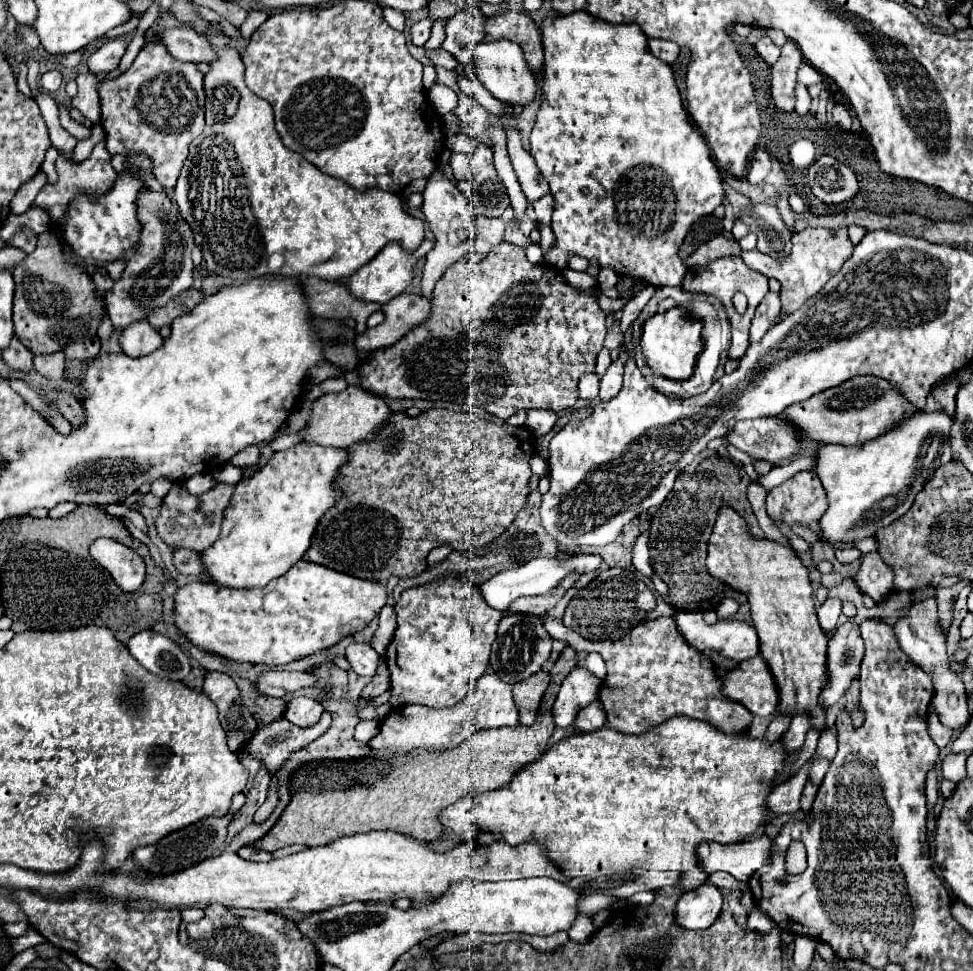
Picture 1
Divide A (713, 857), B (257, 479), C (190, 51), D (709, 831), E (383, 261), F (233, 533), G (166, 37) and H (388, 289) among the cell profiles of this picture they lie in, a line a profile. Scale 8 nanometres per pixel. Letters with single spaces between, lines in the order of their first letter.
A
B F
C G
D
E H

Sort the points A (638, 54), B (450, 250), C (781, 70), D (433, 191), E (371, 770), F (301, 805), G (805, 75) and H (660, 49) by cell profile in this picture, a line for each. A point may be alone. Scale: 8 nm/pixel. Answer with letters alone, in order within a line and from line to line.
A
B D
C
E F
G
H

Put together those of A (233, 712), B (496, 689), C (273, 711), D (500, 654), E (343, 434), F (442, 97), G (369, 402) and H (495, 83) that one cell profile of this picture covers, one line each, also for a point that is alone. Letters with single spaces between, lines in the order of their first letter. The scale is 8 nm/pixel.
A
B
C
D
E G
F
H

